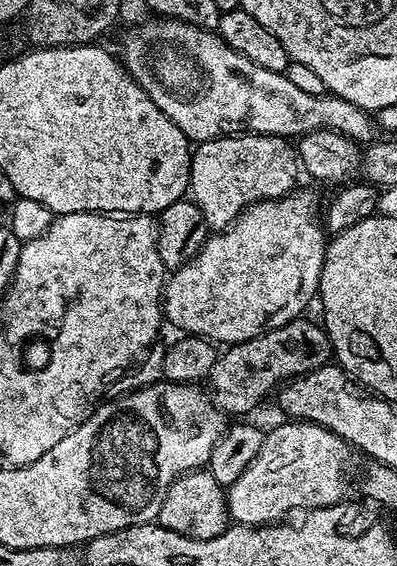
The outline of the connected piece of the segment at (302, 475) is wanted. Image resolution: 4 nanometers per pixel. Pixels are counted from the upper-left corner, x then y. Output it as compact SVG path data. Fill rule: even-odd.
M285 421L274 431L265 431L265 440L255 455L255 461L227 489L227 514L234 524L247 527L272 525L284 520L288 511L308 512L314 507L334 507L346 498L345 470L349 467L351 448L344 439L339 438L318 423L308 421Z

